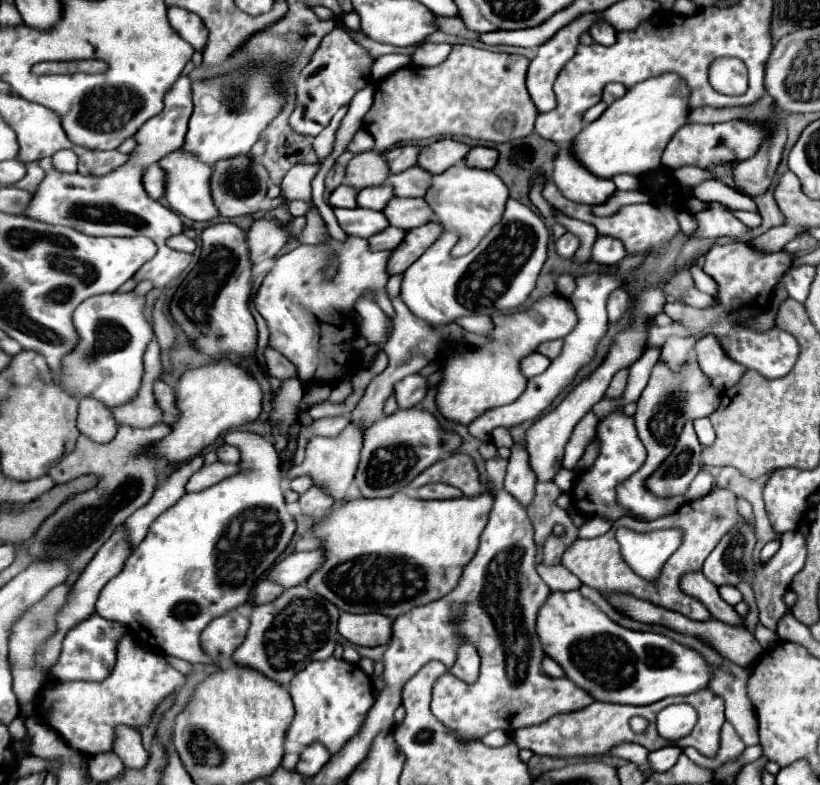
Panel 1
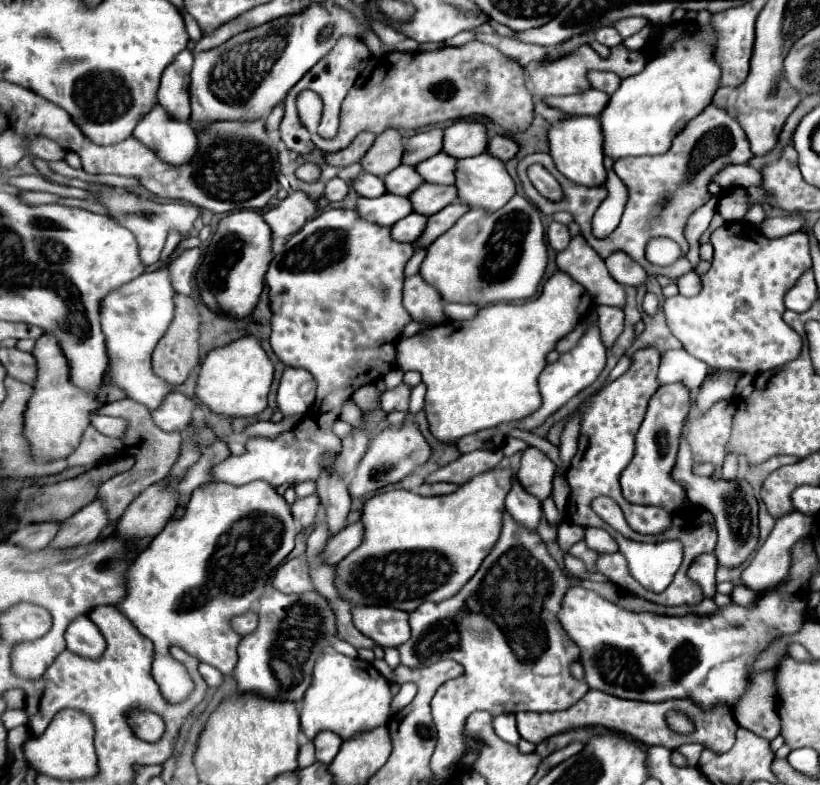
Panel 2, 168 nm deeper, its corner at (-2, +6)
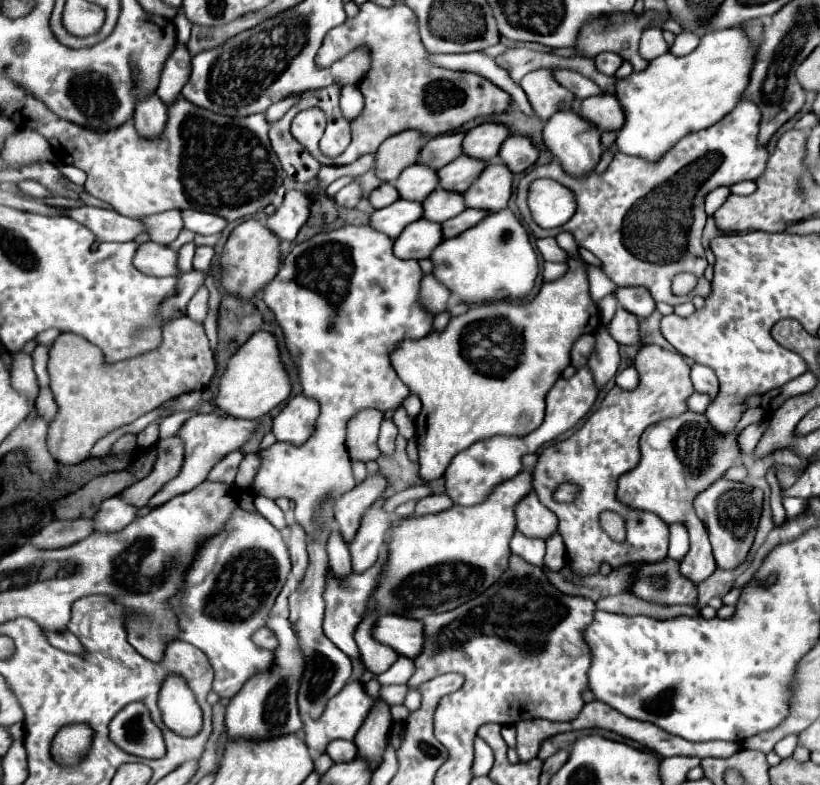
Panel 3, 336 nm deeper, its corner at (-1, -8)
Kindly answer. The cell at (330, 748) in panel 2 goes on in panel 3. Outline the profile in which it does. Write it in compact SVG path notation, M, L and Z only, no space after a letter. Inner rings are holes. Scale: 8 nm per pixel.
M331 741L327 745L327 751L325 751L335 763L343 763L343 761L351 761L355 759L355 743L353 741Z

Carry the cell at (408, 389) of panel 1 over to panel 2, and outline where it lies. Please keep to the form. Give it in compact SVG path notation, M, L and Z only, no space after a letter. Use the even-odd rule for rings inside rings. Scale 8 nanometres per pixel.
M400 385L396 389L388 389L386 393L382 393L380 405L384 407L384 413L392 413L392 411L408 411L408 397L410 397L410 387L408 385Z

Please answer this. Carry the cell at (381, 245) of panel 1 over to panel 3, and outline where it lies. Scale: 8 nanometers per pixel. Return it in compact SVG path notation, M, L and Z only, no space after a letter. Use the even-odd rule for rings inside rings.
M417 219L411 227L405 227L403 233L395 239L395 255L399 259L425 259L431 251L443 241L441 225L431 223L427 219Z

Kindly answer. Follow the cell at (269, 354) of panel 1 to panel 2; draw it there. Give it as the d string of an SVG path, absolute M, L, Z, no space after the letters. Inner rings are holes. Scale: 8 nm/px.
M286 367L278 387L278 409L284 417L302 417L316 397L316 381L304 369Z

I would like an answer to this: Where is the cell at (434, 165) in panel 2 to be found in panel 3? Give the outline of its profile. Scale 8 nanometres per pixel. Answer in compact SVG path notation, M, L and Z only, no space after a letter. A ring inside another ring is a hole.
M465 155L457 157L453 163L447 163L437 171L439 175L439 187L447 191L463 193L475 181L479 171L485 167L485 163L479 163L477 159L469 159Z

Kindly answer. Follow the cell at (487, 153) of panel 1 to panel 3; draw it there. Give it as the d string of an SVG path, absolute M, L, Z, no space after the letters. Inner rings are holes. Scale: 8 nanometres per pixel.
M509 137L499 149L499 161L507 165L511 173L523 173L537 161L537 149L533 147L533 141L527 137Z

